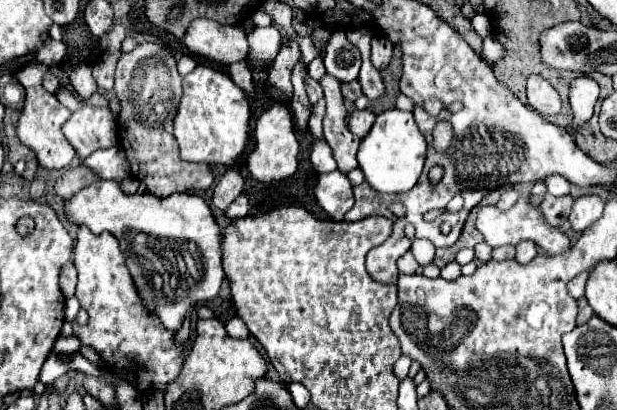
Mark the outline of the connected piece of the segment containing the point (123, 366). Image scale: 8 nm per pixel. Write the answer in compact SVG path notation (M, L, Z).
M78 227L74 263L78 269L76 299L90 315L88 325L78 333L82 345L100 355L100 361L106 365L102 367L106 373L128 381L138 393L148 393L150 389L164 393L168 383L182 371L185 357L181 354L190 338L182 344L177 343L177 332L168 331L158 321L158 315L144 305L124 263L118 239L110 233L94 235L90 229Z

